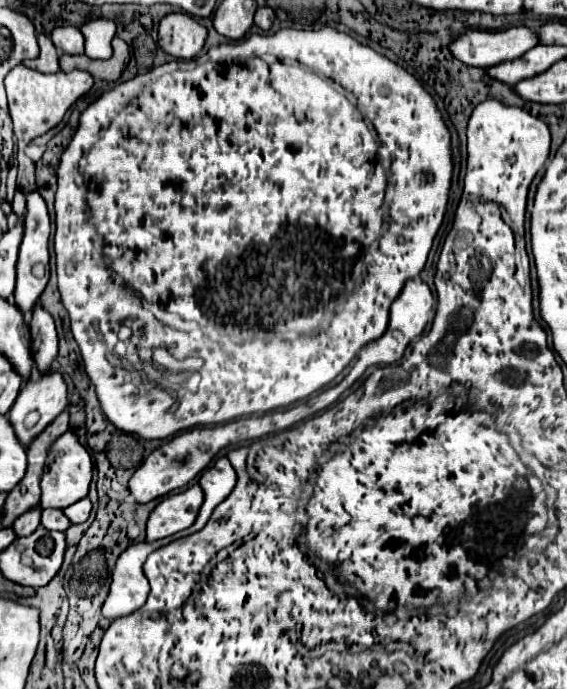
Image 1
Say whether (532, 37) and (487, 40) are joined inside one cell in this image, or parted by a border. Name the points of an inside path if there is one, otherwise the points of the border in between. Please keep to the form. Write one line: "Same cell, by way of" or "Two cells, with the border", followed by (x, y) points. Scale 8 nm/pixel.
Same cell, by way of (510, 41)

